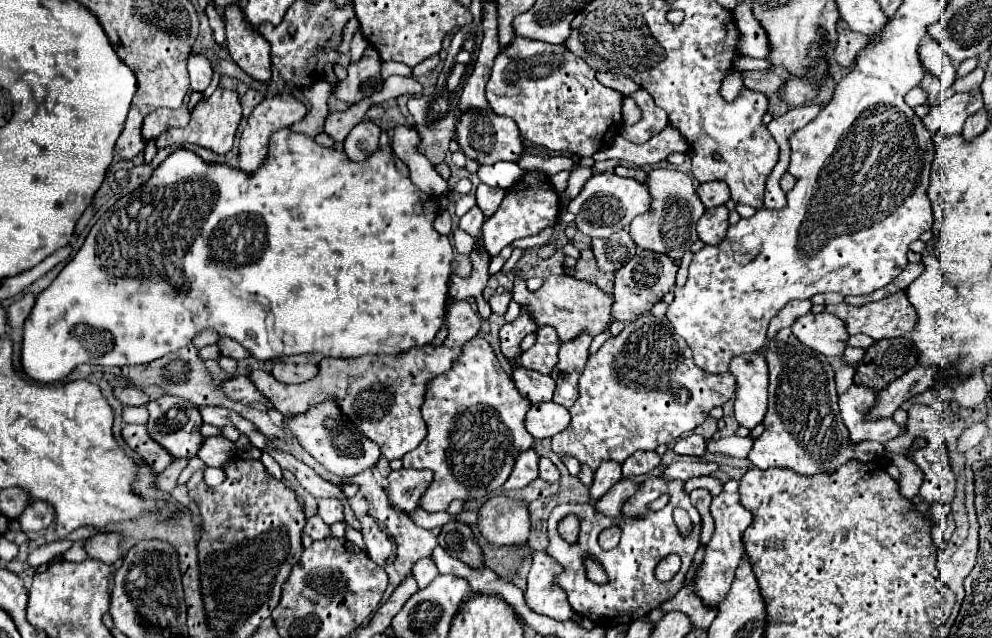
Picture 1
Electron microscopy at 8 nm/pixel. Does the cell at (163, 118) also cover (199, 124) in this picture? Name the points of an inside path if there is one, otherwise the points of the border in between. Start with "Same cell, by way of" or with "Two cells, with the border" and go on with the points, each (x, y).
Two cells, with the border (156, 140), (158, 139), (158, 137), (160, 137), (160, 135), (167, 133), (169, 130), (187, 127), (191, 119), (191, 112)

